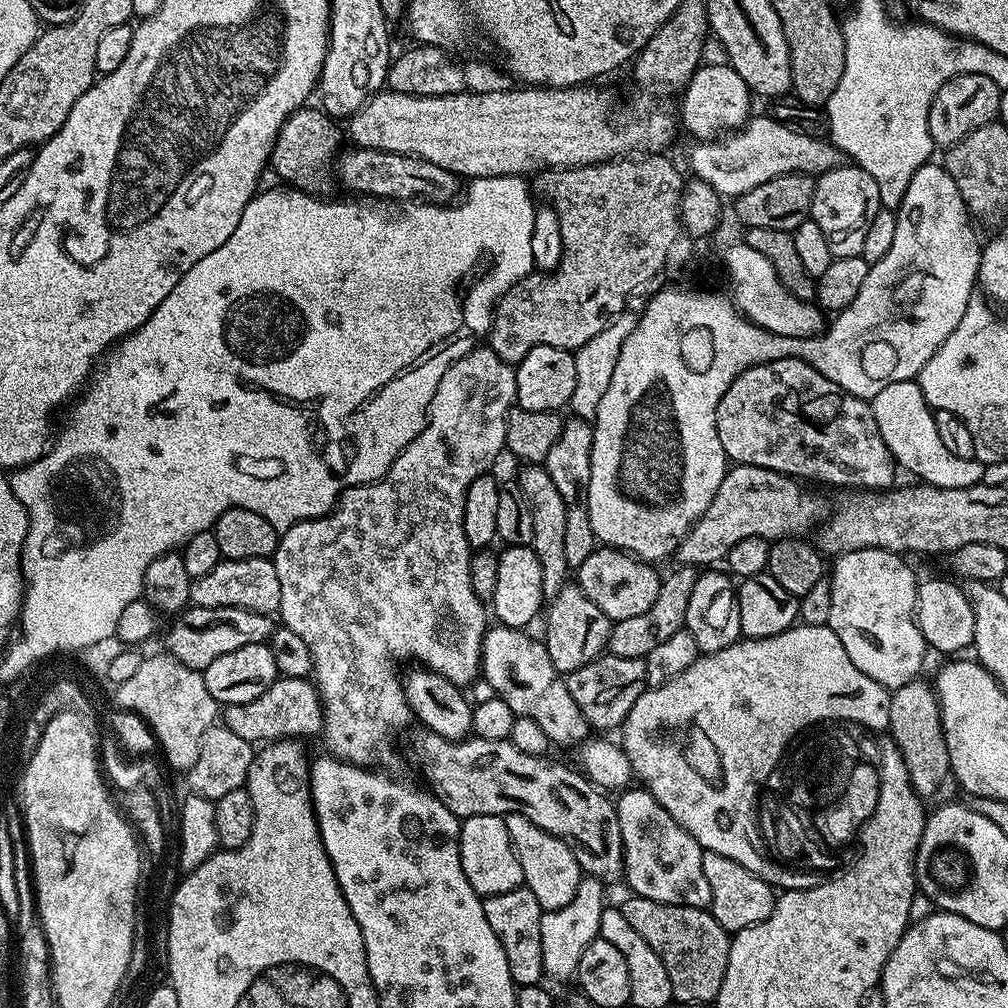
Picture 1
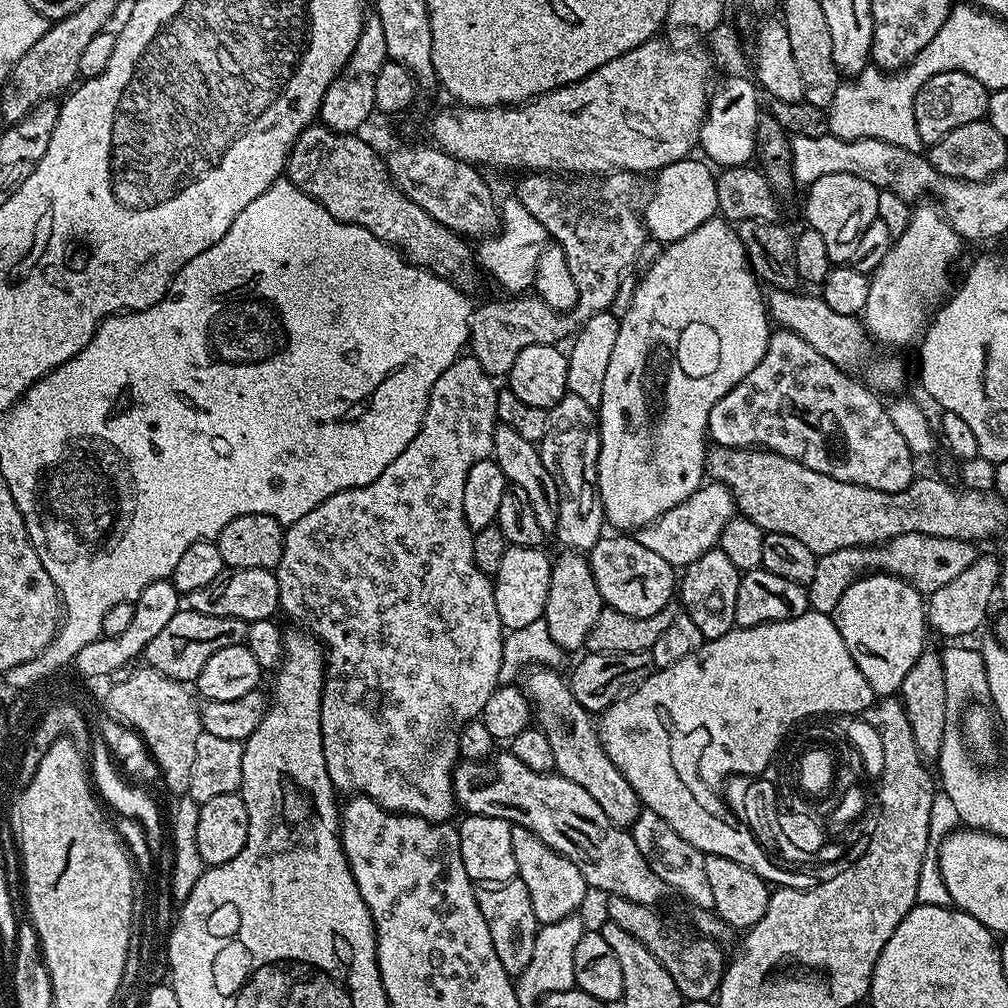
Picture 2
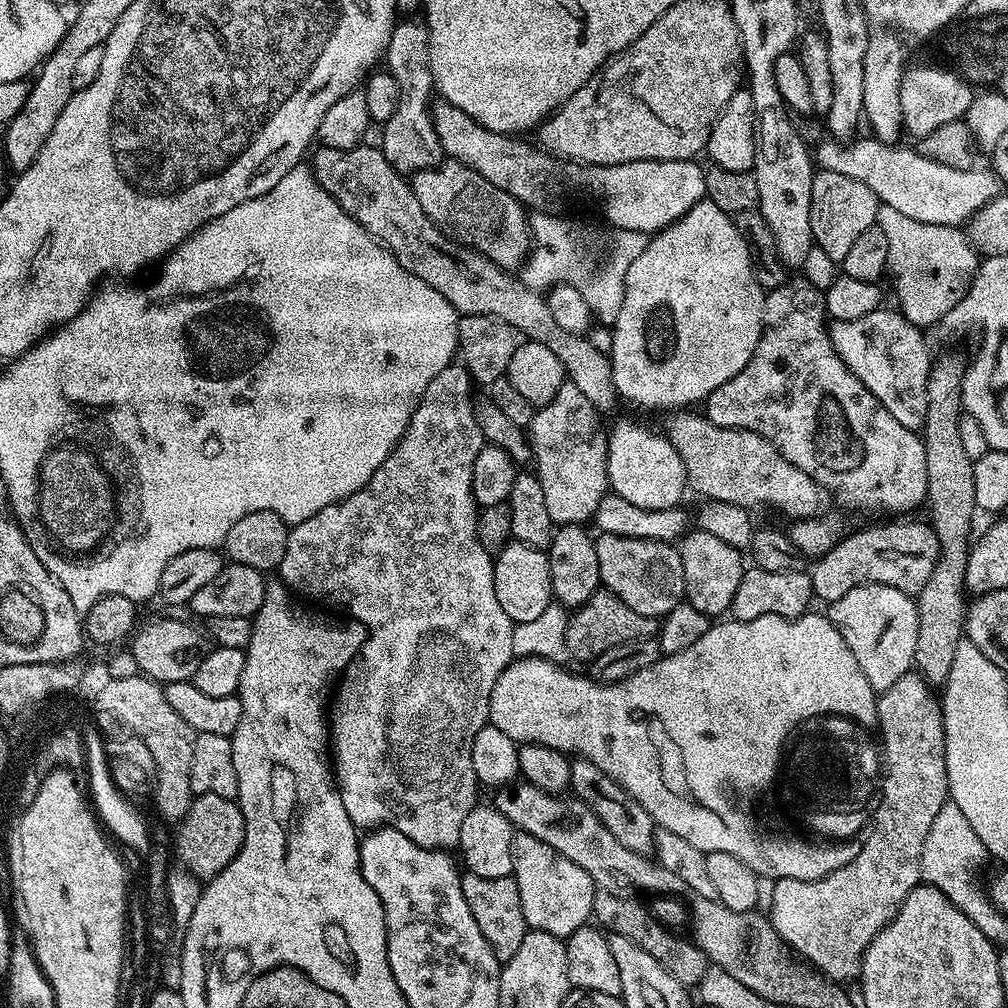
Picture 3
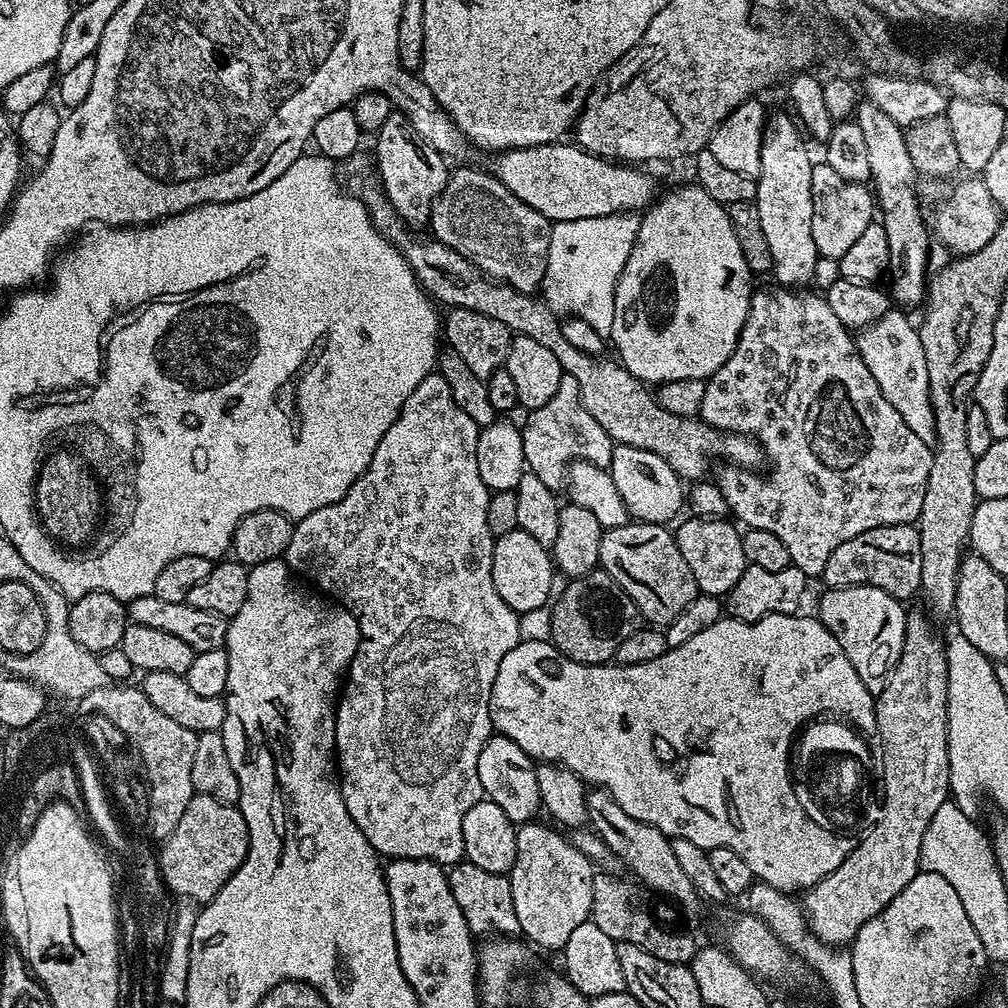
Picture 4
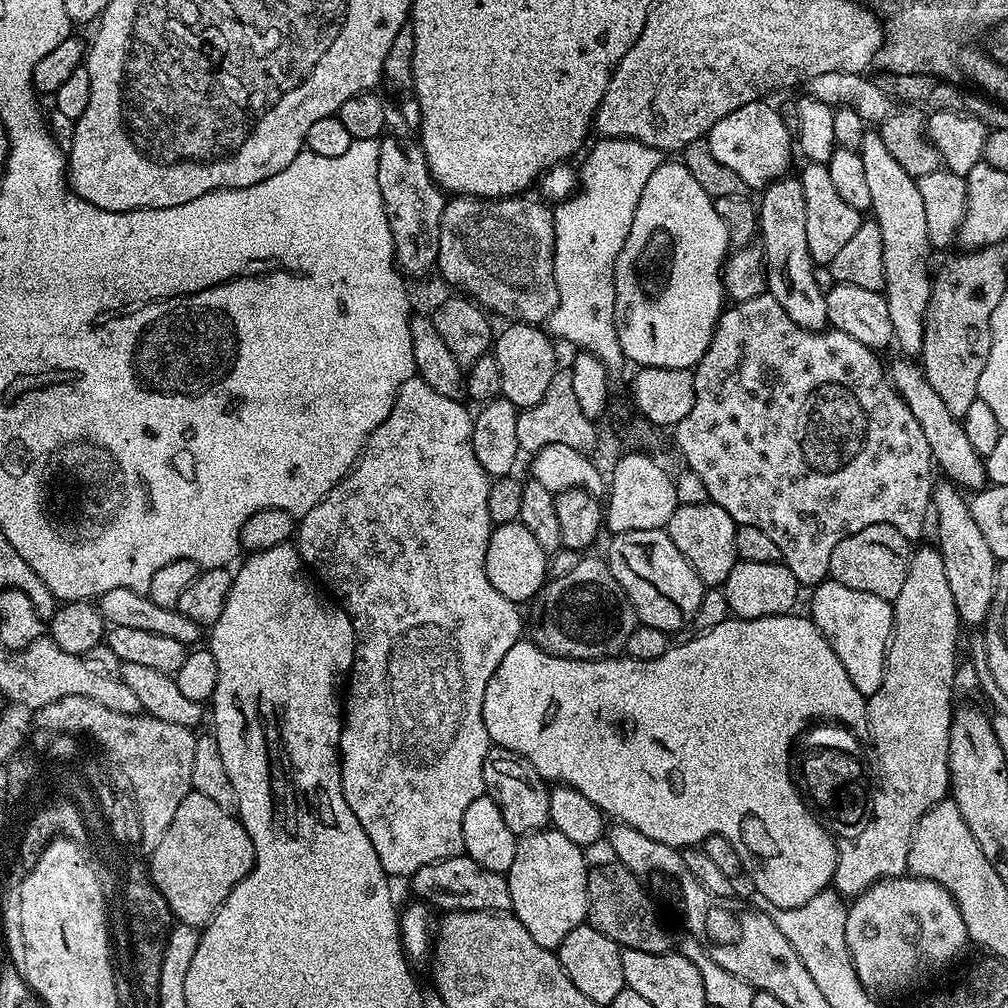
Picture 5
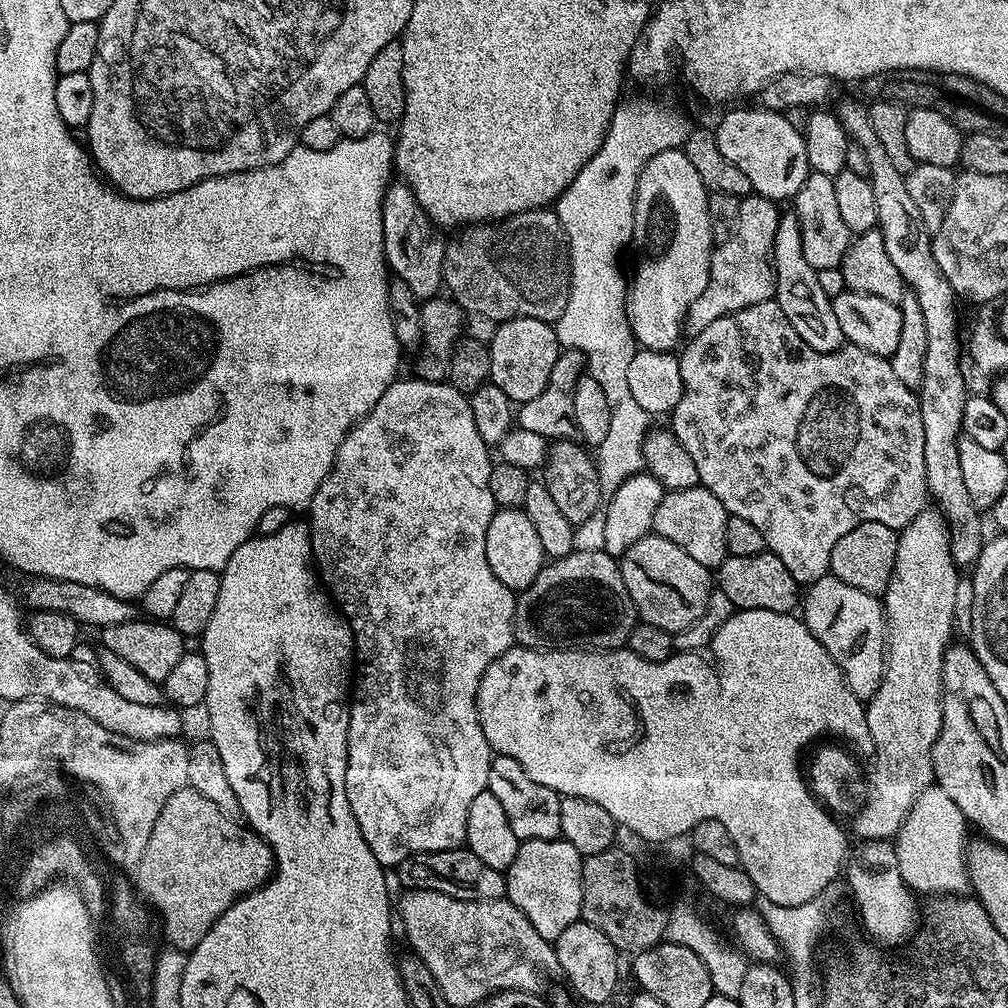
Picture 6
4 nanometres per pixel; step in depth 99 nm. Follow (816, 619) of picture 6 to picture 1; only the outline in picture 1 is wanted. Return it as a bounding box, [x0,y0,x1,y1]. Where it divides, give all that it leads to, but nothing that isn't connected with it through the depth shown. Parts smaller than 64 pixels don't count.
[828,548,926,690]

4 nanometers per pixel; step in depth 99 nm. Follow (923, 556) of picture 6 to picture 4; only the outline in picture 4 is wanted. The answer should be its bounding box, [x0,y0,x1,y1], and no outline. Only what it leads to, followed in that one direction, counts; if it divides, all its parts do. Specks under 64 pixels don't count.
[802,611,950,946]

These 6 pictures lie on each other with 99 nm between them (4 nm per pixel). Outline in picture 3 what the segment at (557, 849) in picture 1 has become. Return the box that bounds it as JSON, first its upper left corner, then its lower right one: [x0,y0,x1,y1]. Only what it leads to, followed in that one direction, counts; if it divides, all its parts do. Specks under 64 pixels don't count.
[512,831,598,938]

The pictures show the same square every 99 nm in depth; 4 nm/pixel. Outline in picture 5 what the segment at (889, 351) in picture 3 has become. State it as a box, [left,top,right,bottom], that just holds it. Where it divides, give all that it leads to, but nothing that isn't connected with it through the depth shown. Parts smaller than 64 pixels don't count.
[890,358,989,490]

